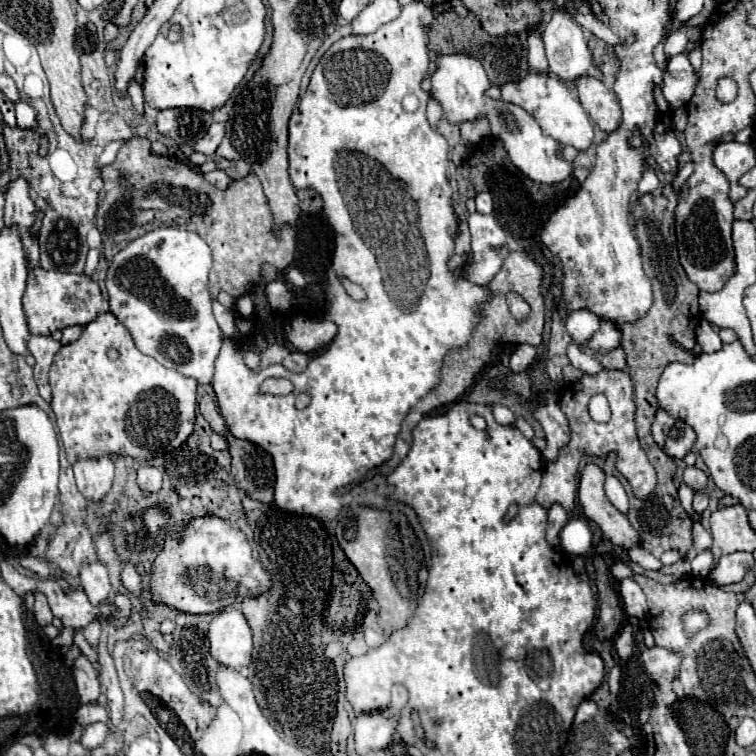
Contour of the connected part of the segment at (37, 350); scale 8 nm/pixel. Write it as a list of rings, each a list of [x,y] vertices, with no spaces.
[[[33,335],[29,339],[27,347],[29,347],[29,353],[37,359],[35,381],[37,381],[37,387],[39,387],[39,395],[47,403],[51,403],[51,387],[49,387],[49,381],[47,381],[47,373],[49,373],[49,367],[53,363],[55,353],[61,349],[61,341],[53,339],[53,337],[45,337],[45,335]]]

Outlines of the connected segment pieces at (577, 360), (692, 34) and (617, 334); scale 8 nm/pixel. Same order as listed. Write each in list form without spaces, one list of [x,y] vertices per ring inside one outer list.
[[[571,343],[571,365],[577,367],[577,369],[581,369],[587,375],[597,375],[603,369],[601,363],[595,357],[583,353],[577,343]]]
[[[689,27],[689,29],[679,29],[675,33],[671,33],[665,43],[663,43],[663,49],[665,49],[665,57],[673,57],[677,53],[683,53],[685,51],[685,45],[689,41],[699,41],[701,39],[701,27]]]
[[[617,327],[613,329],[603,329],[587,343],[587,347],[595,349],[595,351],[611,351],[617,349],[621,345],[621,331]]]

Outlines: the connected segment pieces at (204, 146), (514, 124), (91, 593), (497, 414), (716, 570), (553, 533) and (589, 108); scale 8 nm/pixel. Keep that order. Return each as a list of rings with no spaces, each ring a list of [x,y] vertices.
[[[213,123],[207,129],[207,133],[193,145],[193,151],[213,158],[215,156],[215,149],[219,147],[223,135],[225,135],[225,125],[223,123]]]
[[[451,53],[451,55],[435,55],[437,69],[431,73],[431,89],[429,97],[435,99],[443,111],[449,123],[465,123],[475,121],[477,117],[485,117],[489,121],[491,133],[503,141],[503,147],[507,155],[511,157],[513,165],[519,167],[531,181],[535,183],[561,183],[567,179],[573,171],[573,163],[563,161],[559,157],[559,143],[547,135],[541,133],[537,121],[519,105],[507,103],[501,99],[491,99],[485,95],[485,91],[491,87],[491,81],[481,65],[481,61],[475,55],[469,53]]]
[[[101,563],[83,565],[79,579],[81,579],[81,585],[83,585],[87,597],[91,597],[91,601],[95,601],[95,605],[99,605],[99,601],[107,599],[107,595],[111,591],[111,581],[109,581],[109,571],[105,565],[101,565]]]
[[[495,405],[493,407],[493,417],[499,425],[513,425],[513,421],[515,421],[515,415],[505,405]]]
[[[729,553],[727,557],[721,557],[717,561],[717,565],[713,567],[709,579],[715,585],[731,585],[731,583],[739,583],[747,569],[753,567],[753,557],[751,553]]]
[[[553,505],[549,509],[549,523],[547,523],[547,543],[551,547],[559,547],[559,531],[567,523],[569,515],[561,505]]]
[[[583,77],[577,85],[577,95],[583,105],[583,109],[589,113],[591,121],[597,123],[597,127],[605,133],[611,133],[621,123],[621,107],[617,105],[617,95],[605,87],[595,77]]]

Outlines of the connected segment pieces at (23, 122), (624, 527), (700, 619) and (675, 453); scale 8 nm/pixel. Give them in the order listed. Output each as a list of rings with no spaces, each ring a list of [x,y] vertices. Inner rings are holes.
[[[17,101],[15,103],[15,111],[17,111],[17,125],[23,129],[29,129],[35,125],[35,117],[37,111],[27,103],[27,101]]]
[[[585,465],[579,477],[579,503],[585,515],[601,527],[605,539],[609,539],[611,543],[625,549],[639,545],[639,533],[635,533],[627,517],[607,501],[603,481],[605,473],[599,465]]]
[[[687,613],[687,617],[683,617],[683,623],[687,627],[689,633],[695,633],[695,629],[701,629],[703,625],[707,625],[707,613]]]
[[[659,409],[653,421],[653,439],[655,443],[673,459],[681,459],[691,451],[695,443],[695,433],[683,421],[675,421],[667,411]]]

